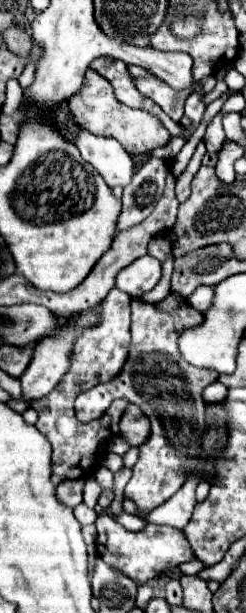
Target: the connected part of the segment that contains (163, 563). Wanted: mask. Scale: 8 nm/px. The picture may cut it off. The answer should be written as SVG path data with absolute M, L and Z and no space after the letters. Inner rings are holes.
M103 515L103 517L97 517L95 529L97 529L95 547L97 547L99 557L105 563L113 565L113 569L119 569L121 573L125 573L129 579L133 579L139 585L165 573L167 569L175 569L181 563L195 557L183 529L175 529L169 525L151 525L149 523L141 531L131 533L123 525L119 525L115 519Z

